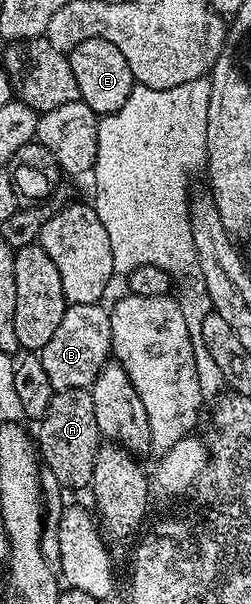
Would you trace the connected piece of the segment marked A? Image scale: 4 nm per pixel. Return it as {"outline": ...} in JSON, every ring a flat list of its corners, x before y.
{"outline":[[61,388,53,391,46,414,38,421,34,440,43,467,64,488,87,489,92,483,94,458,98,454,102,437,94,419,92,394,86,388]]}

